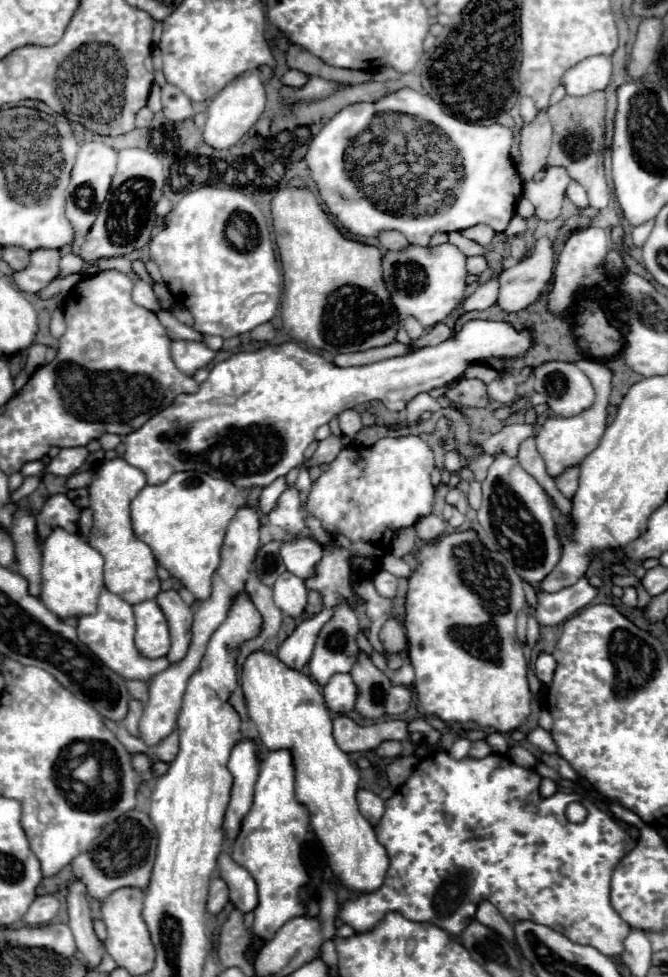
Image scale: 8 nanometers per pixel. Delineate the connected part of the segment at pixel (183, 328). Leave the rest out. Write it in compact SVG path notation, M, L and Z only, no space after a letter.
M160 310L160 312L156 312L156 316L158 316L158 320L162 322L162 326L166 328L168 336L170 336L172 340L194 340L194 342L202 342L202 336L200 336L194 328L178 322L178 320L172 316L170 310Z

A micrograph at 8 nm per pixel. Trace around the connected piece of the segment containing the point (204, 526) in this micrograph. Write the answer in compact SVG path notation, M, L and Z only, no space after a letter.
M176 472L164 484L144 486L140 490L140 494L130 504L132 526L136 536L150 546L156 562L174 578L178 578L194 594L196 602L202 602L212 592L212 574L220 564L220 550L224 544L228 522L244 502L246 494L230 484L230 480L218 480L204 472Z

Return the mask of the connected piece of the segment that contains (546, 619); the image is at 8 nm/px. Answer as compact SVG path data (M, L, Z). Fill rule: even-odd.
M582 576L574 586L562 588L554 594L538 592L538 606L536 606L536 620L544 626L562 624L578 610L586 608L598 594L598 588L594 588L586 576Z

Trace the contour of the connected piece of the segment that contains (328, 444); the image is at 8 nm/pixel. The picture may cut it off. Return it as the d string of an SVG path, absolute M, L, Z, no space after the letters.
M328 436L326 440L318 442L318 448L314 450L312 458L308 458L302 466L306 466L306 468L314 468L314 466L324 464L324 462L328 462L328 464L330 464L330 462L338 456L338 452L340 452L340 450L342 450L340 438L336 438L336 436Z

